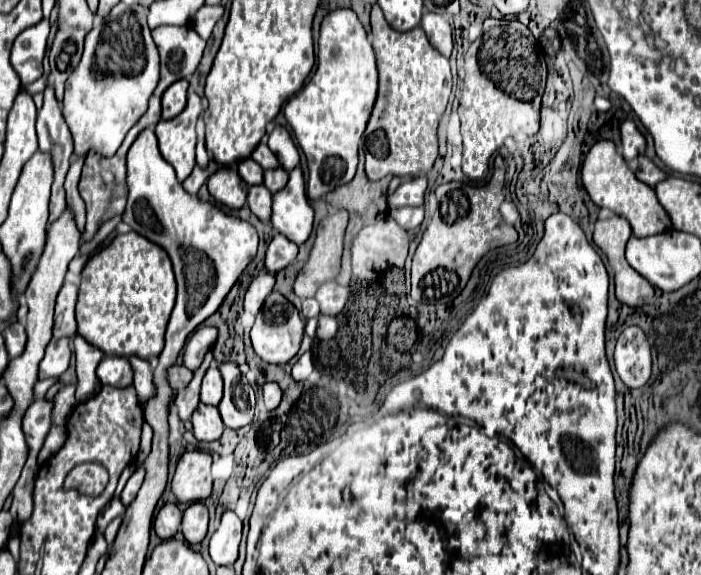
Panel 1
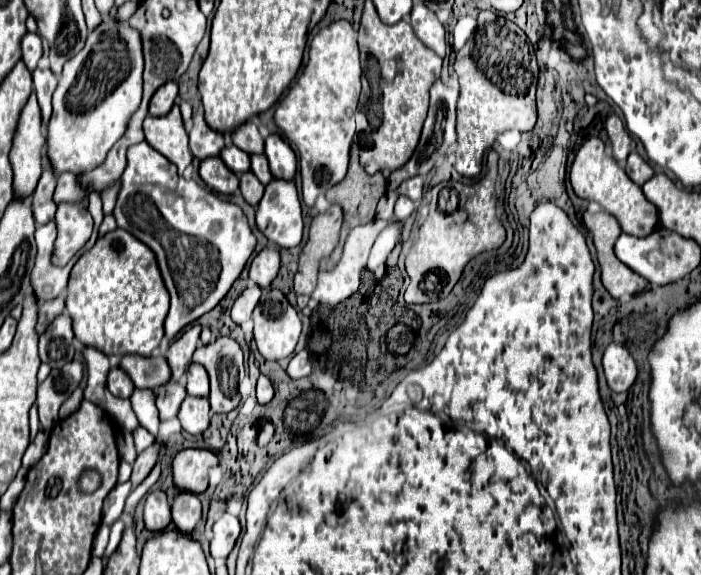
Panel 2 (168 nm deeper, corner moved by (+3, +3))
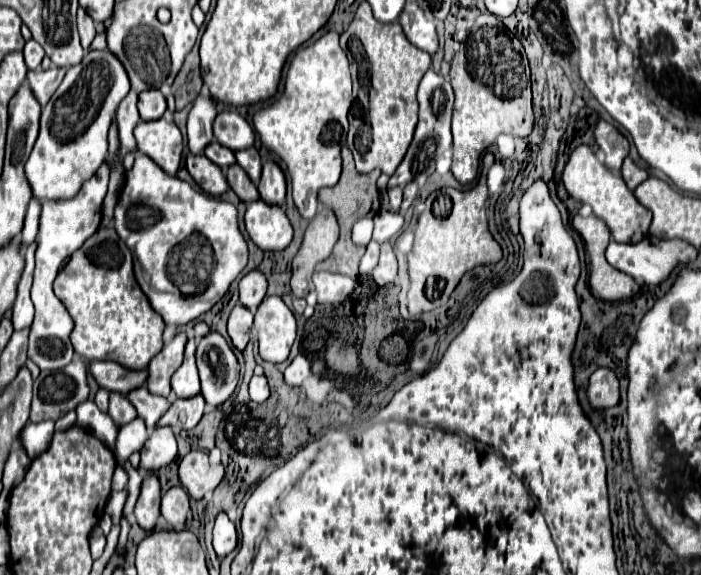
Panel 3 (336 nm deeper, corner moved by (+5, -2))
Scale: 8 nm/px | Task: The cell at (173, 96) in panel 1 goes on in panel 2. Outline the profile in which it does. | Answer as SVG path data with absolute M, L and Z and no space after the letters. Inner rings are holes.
M166 82L152 96L152 100L150 100L150 114L152 116L168 114L168 110L172 110L176 98L178 98L178 84L176 82Z

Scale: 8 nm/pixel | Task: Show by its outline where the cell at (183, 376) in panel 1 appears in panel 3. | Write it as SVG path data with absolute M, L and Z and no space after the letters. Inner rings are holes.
M92 361L88 371L102 389L122 395L146 383L146 371L130 371L114 361Z

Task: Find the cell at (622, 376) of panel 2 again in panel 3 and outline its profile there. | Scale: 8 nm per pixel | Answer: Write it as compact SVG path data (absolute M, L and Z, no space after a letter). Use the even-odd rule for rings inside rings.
M602 367L598 371L592 373L588 389L586 389L586 397L592 409L608 409L618 405L620 401L620 393L618 393L618 377L614 371Z

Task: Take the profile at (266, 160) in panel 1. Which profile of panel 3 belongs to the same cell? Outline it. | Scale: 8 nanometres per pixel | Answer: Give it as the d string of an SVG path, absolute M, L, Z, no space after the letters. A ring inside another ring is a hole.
M222 111L214 119L214 137L220 145L226 145L232 151L252 147L254 131L248 121L236 111Z

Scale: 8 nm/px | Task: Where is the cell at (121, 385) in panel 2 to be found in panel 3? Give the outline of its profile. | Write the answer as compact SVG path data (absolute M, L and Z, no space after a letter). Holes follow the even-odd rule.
M110 393L110 411L108 411L108 415L114 419L114 423L118 427L124 427L126 423L136 419L136 409L132 407L132 403L126 401L124 395Z

